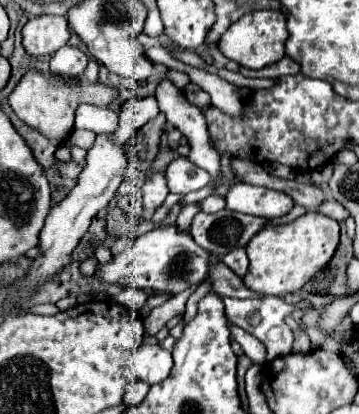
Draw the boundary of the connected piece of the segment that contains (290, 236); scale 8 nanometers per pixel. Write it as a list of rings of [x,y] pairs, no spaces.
[[[306,212],[304,216],[296,218],[290,224],[262,228],[246,246],[250,266],[242,282],[248,290],[254,290],[258,294],[272,296],[294,294],[330,264],[338,248],[338,242],[340,242],[338,222],[320,212]]]

